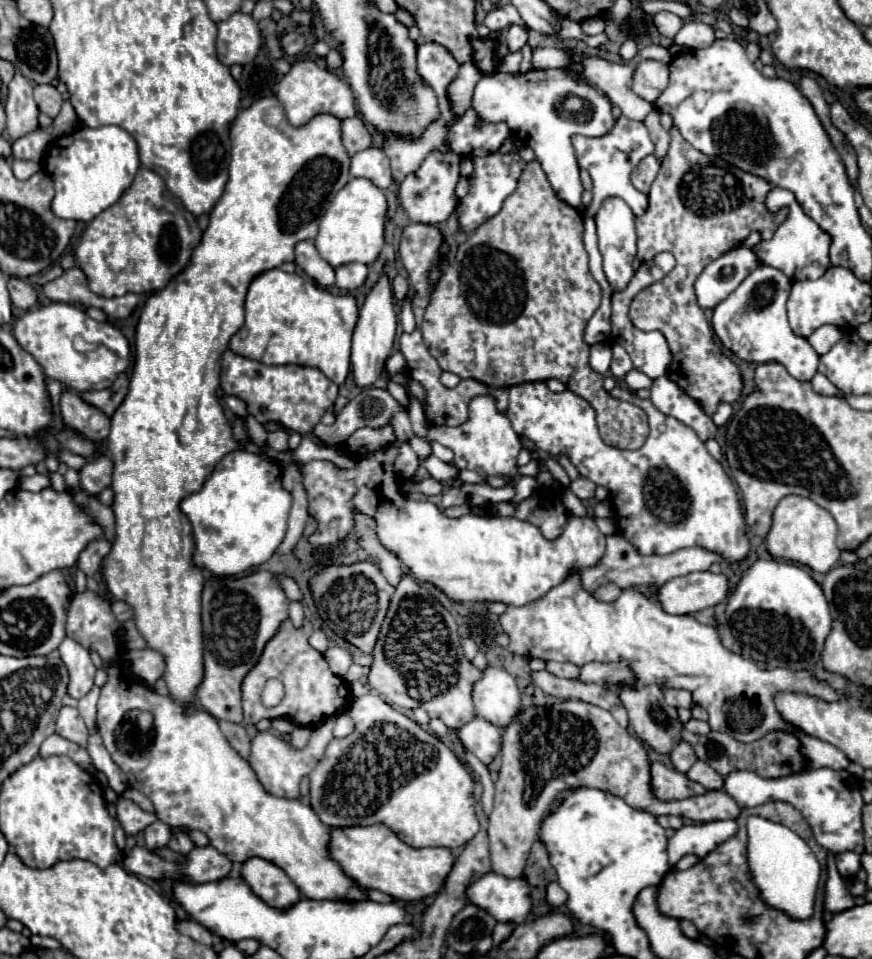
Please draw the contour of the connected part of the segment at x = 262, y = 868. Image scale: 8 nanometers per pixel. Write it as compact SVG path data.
M248 859L242 865L242 879L264 903L274 909L288 909L300 901L300 891L288 875L264 859Z

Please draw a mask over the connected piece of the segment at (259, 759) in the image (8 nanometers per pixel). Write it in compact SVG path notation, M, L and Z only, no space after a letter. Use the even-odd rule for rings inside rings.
M328 717L326 721L322 721L318 727L312 729L312 737L310 741L306 743L306 747L298 749L298 747L292 747L290 741L270 733L270 731L260 731L256 733L256 737L252 739L252 751L250 751L250 759L248 763L252 765L252 769L256 771L260 783L264 785L264 789L276 797L300 797L298 793L298 785L300 785L300 779L304 775L308 775L316 763L320 761L320 757L324 755L324 749L326 745L330 743L332 739L332 725L334 725L334 719L336 717Z

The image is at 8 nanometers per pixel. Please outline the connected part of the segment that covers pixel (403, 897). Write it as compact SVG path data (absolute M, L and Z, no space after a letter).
M386 825L370 827L328 827L328 857L362 889L378 889L400 901L416 901L438 893L446 875L454 865L454 857L446 847L414 849L406 845Z

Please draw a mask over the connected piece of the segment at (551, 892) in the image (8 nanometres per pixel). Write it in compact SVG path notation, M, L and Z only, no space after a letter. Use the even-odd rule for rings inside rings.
M550 883L550 885L548 885L548 903L550 903L552 907L564 905L566 899L568 899L568 895L564 893L564 889L560 889L558 883Z

